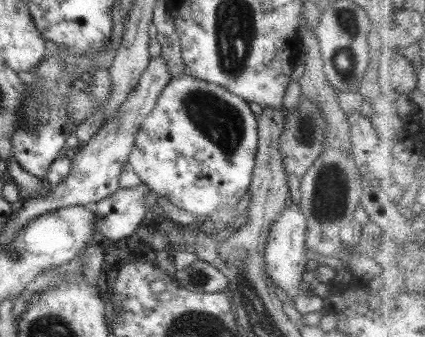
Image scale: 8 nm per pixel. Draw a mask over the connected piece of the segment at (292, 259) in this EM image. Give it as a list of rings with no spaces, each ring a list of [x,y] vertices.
[[[288,200],[281,213],[273,219],[269,225],[269,231],[265,235],[264,261],[267,277],[271,279],[274,287],[281,291],[292,294],[296,292],[301,282],[301,273],[305,269],[305,263],[308,260],[305,257],[307,247],[305,247],[305,215],[299,209],[299,202],[293,203]]]

